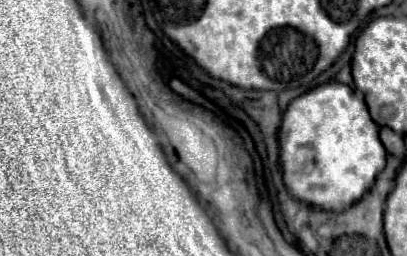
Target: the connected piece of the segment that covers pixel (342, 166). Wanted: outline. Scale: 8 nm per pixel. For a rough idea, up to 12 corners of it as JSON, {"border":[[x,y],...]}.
{"border":[[338,81],[288,103],[291,197],[352,207],[386,165],[364,97]]}

